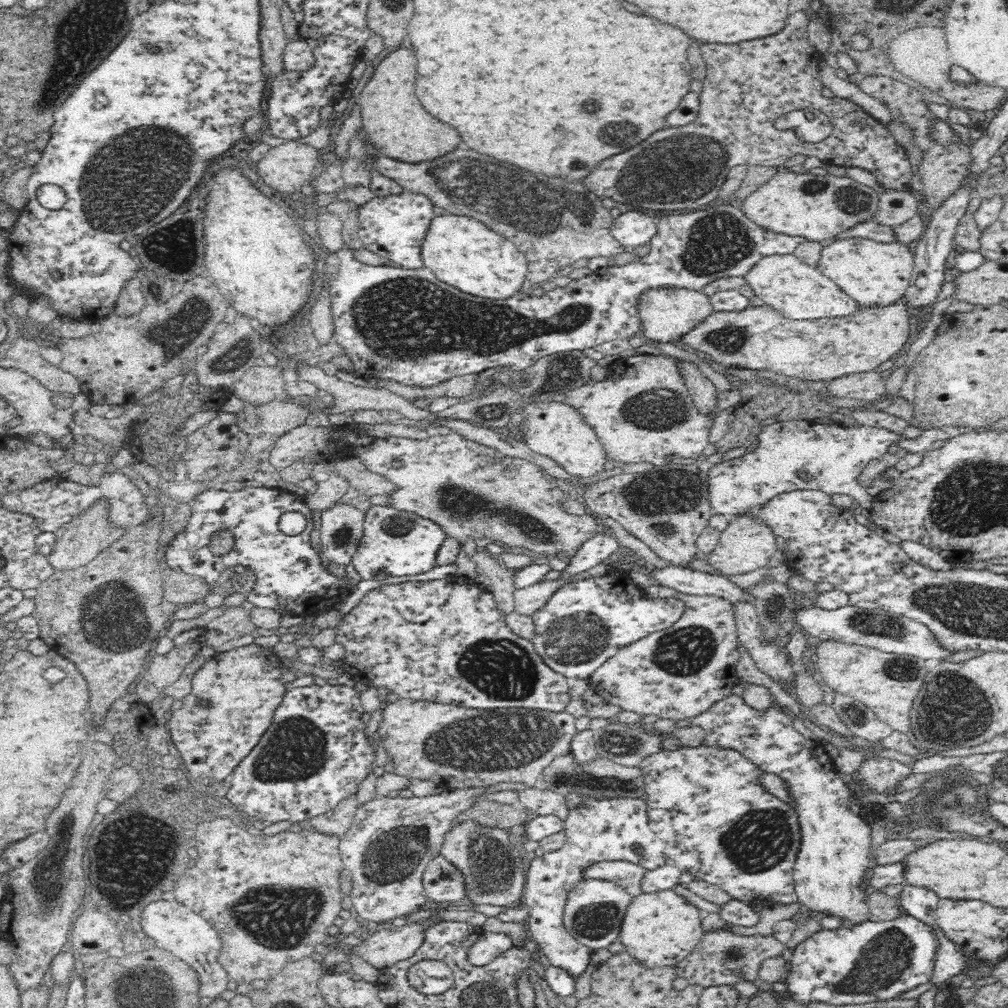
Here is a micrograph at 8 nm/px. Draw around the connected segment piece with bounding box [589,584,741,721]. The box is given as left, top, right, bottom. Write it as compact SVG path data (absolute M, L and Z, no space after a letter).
M655 584L646 588L649 598L678 598L686 606L682 617L665 631L650 634L634 645L626 646L613 658L598 667L589 678L589 684L605 702L622 710L634 711L643 716L655 715L675 721L694 718L707 711L715 702L730 696L732 685L738 684L734 668L741 657L732 604L715 595L690 595Z

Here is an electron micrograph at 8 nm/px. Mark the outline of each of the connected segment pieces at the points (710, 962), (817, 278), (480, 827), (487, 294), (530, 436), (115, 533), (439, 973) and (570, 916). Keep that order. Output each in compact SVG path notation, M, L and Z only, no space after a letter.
M718 927L705 931L700 944L675 966L678 976L685 978L690 985L704 988L714 985L738 984L738 982L756 982L759 978L760 966L768 958L781 957L784 943L773 935L740 935L736 928Z
M794 254L764 257L744 278L754 292L756 302L772 307L788 318L844 318L858 310L856 300L844 294L817 266L806 264Z
M474 819L454 822L446 831L439 854L462 870L472 904L513 905L523 894L521 855L509 836L509 828L484 825Z
M459 214L435 216L422 242L421 259L440 280L482 298L505 299L528 287L528 261L519 247L478 219Z
M532 401L524 406L527 431L522 438L538 454L551 458L559 464L570 477L592 478L604 472L609 457L603 450L597 434L584 424L582 417L571 406L558 401Z
M98 501L85 510L81 517L76 518L55 533L54 548L47 554L48 564L56 572L82 568L88 562L92 562L102 550L114 544L114 541L118 540L122 534L124 534L123 529L111 528L107 521L107 503Z
M426 959L415 962L407 970L409 984L418 992L438 995L452 989L454 973L452 968L440 959Z
M586 878L568 894L564 906L566 930L580 945L590 947L592 951L606 948L620 939L622 922L632 900L633 896L615 882Z

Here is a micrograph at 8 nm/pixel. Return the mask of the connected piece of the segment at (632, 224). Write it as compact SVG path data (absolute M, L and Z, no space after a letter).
M626 211L614 218L610 232L624 246L647 245L657 234L657 220L650 214Z

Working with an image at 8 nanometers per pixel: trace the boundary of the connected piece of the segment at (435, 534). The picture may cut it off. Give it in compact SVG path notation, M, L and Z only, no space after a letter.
M372 505L366 512L364 536L351 563L362 581L424 574L437 565L438 550L447 537L446 531L429 518L390 505Z

